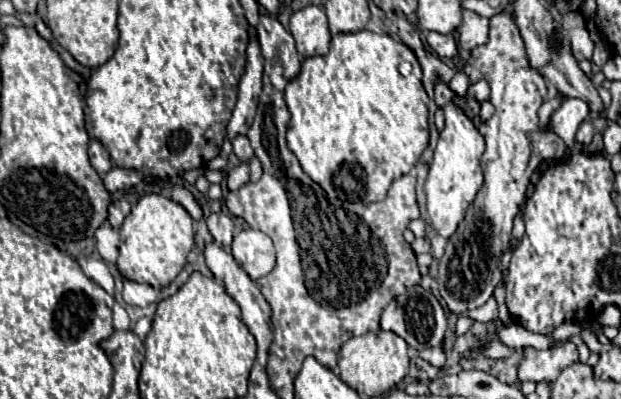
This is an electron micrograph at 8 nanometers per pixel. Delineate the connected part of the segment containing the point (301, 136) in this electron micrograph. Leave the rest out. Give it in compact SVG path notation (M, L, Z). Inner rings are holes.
M367 29L357 31L357 33L339 33L331 39L331 51L323 57L309 57L303 61L301 65L301 73L295 81L291 81L285 89L285 101L287 107L291 111L291 121L289 121L289 129L287 129L287 147L295 153L295 157L299 159L303 171L323 187L323 191L335 199L347 199L351 203L375 203L375 201L383 201L387 197L387 191L391 187L391 183L395 179L399 179L401 175L409 173L411 167L419 161L421 153L425 151L425 147L429 145L429 123L428 123L428 107L430 101L423 83L421 83L421 67L417 63L415 53L403 45L401 41L391 39L389 35L381 33L371 33Z

